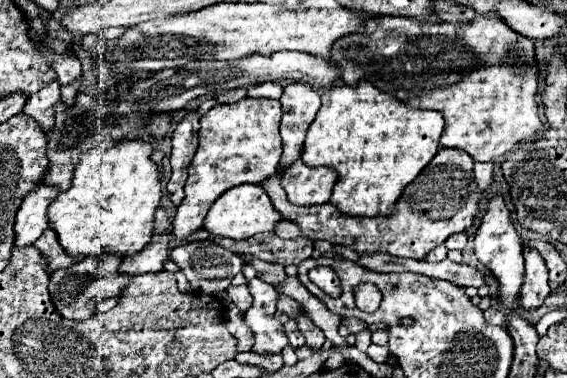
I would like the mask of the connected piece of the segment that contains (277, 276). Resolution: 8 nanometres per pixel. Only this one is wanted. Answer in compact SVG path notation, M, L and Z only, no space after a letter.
M239 253L241 259L245 259L247 263L251 263L257 271L257 277L263 279L265 283L269 285L281 285L285 281L285 269L279 265L279 263L269 263L269 261L261 261L257 259L255 255L249 255L249 253Z

